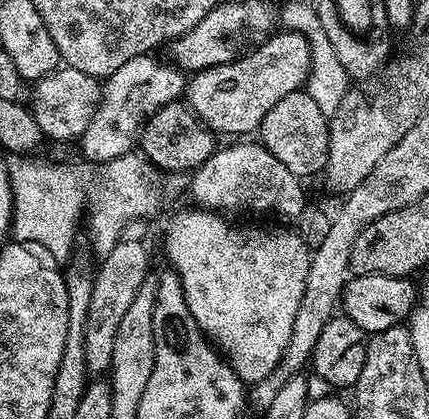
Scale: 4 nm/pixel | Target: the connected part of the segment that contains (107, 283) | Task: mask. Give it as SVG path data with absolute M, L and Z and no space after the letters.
M122 238L104 253L101 265L95 268L91 307L87 310L85 327L85 345L87 346L87 370L90 374L108 373L111 366L111 354L115 347L115 333L123 313L130 308L139 286L143 286L145 277L150 275L149 252L141 240Z

